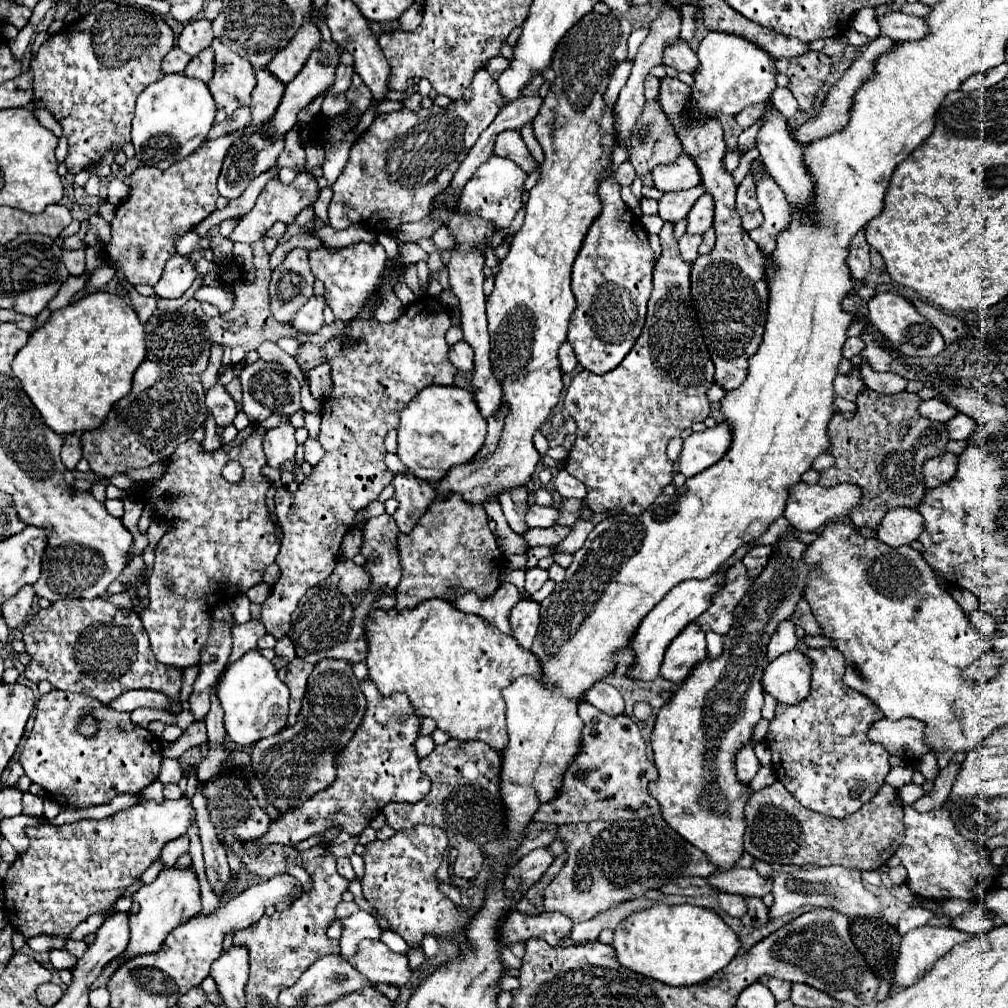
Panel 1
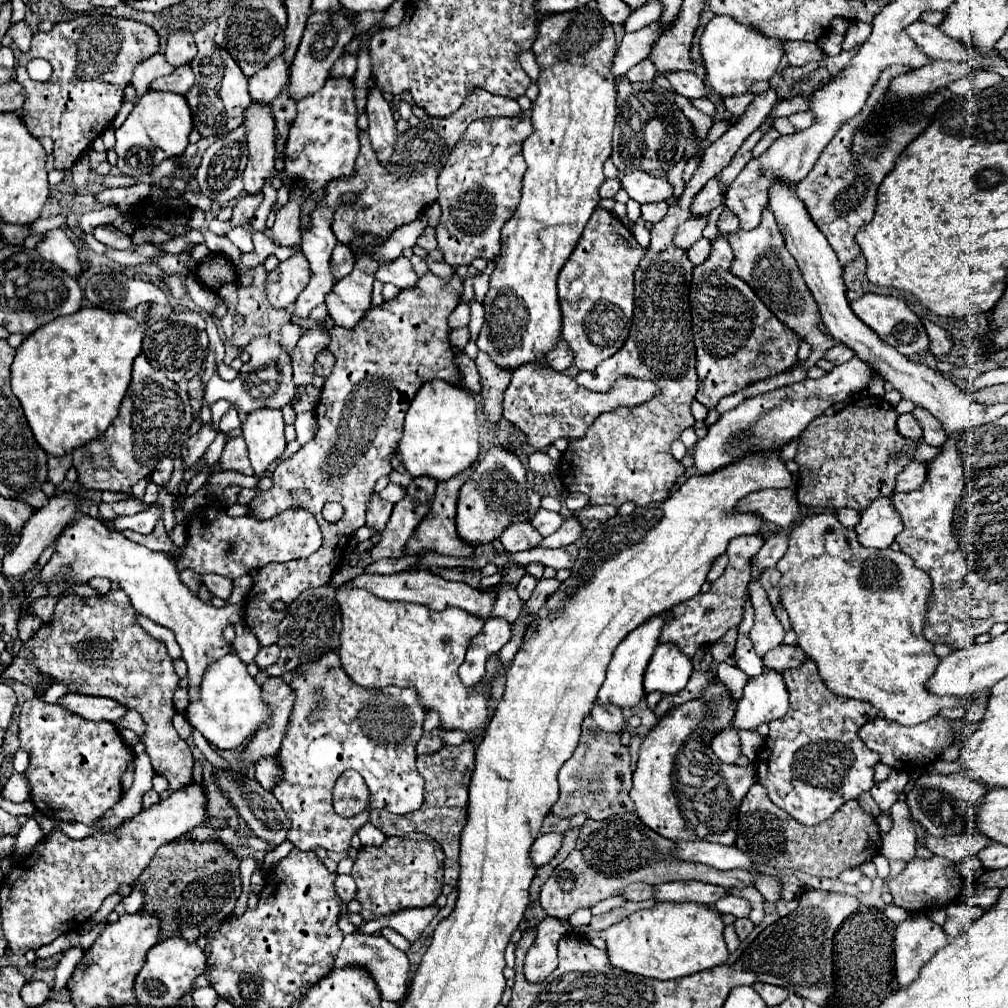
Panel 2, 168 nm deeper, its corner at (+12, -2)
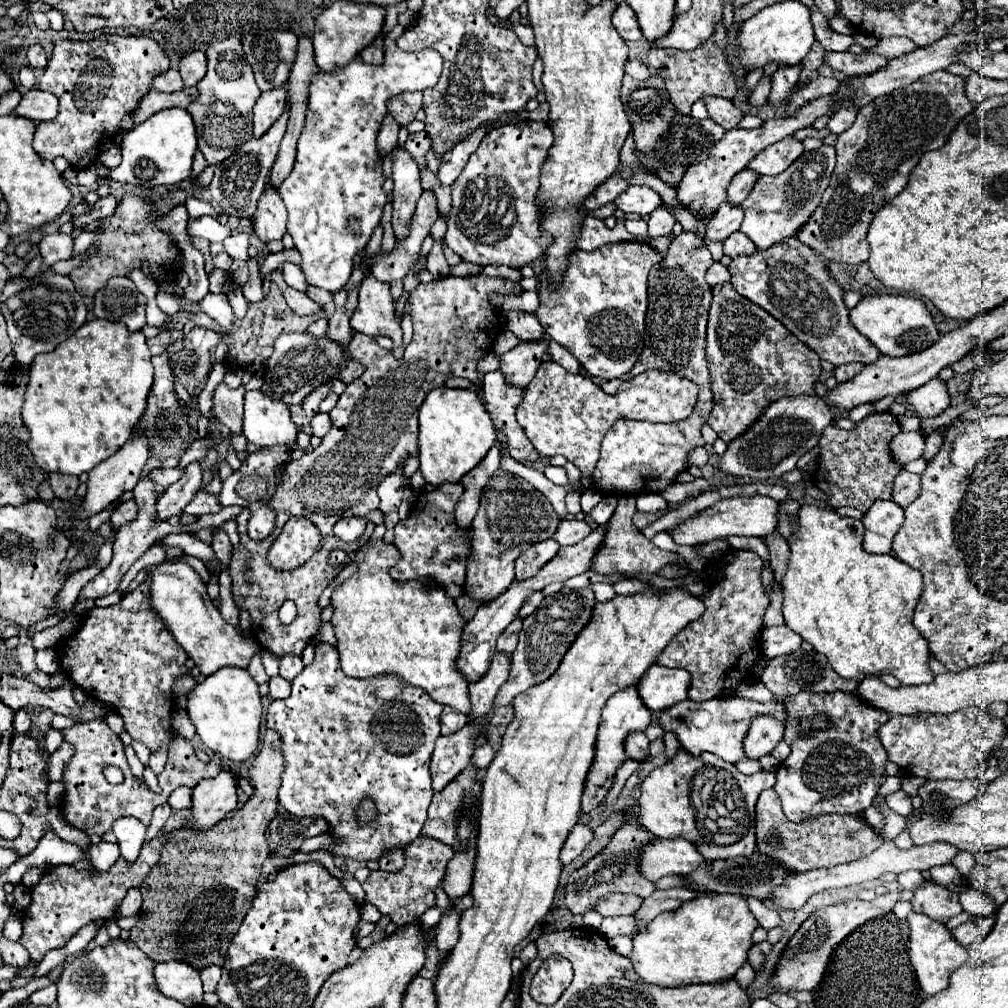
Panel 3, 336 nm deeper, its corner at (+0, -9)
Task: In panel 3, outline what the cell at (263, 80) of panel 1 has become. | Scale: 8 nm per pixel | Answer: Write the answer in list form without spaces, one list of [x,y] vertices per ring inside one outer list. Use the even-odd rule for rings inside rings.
[[[266,184],[254,216],[254,234],[262,242],[282,240],[286,234],[286,216],[288,212],[280,200],[280,192],[272,184]]]

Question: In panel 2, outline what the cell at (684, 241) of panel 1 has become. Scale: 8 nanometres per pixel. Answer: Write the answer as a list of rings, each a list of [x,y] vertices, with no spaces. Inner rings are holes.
[[[706,215],[690,217],[684,225],[680,225],[680,229],[678,229],[676,237],[674,237],[676,245],[680,245],[680,247],[684,247],[684,249],[692,247],[692,245],[702,237],[702,231],[704,231],[706,223],[708,223],[708,217],[706,217]]]

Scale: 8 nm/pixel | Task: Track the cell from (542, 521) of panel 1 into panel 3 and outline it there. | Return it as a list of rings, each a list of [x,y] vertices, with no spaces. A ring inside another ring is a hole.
[[[560,520],[556,532],[554,532],[554,540],[560,546],[570,546],[580,542],[582,538],[586,538],[592,532],[592,526],[586,520]]]

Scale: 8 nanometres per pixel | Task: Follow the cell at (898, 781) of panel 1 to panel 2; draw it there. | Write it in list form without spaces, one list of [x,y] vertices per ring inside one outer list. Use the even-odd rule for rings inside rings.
[[[892,771],[886,781],[876,783],[876,785],[870,789],[874,801],[876,801],[878,807],[880,807],[880,815],[876,817],[876,823],[878,823],[882,835],[886,835],[886,833],[890,831],[890,827],[892,827],[890,807],[898,801],[898,797],[900,797],[902,789],[906,787],[906,783],[908,783],[908,775],[906,775],[906,773],[902,773],[902,771]]]

